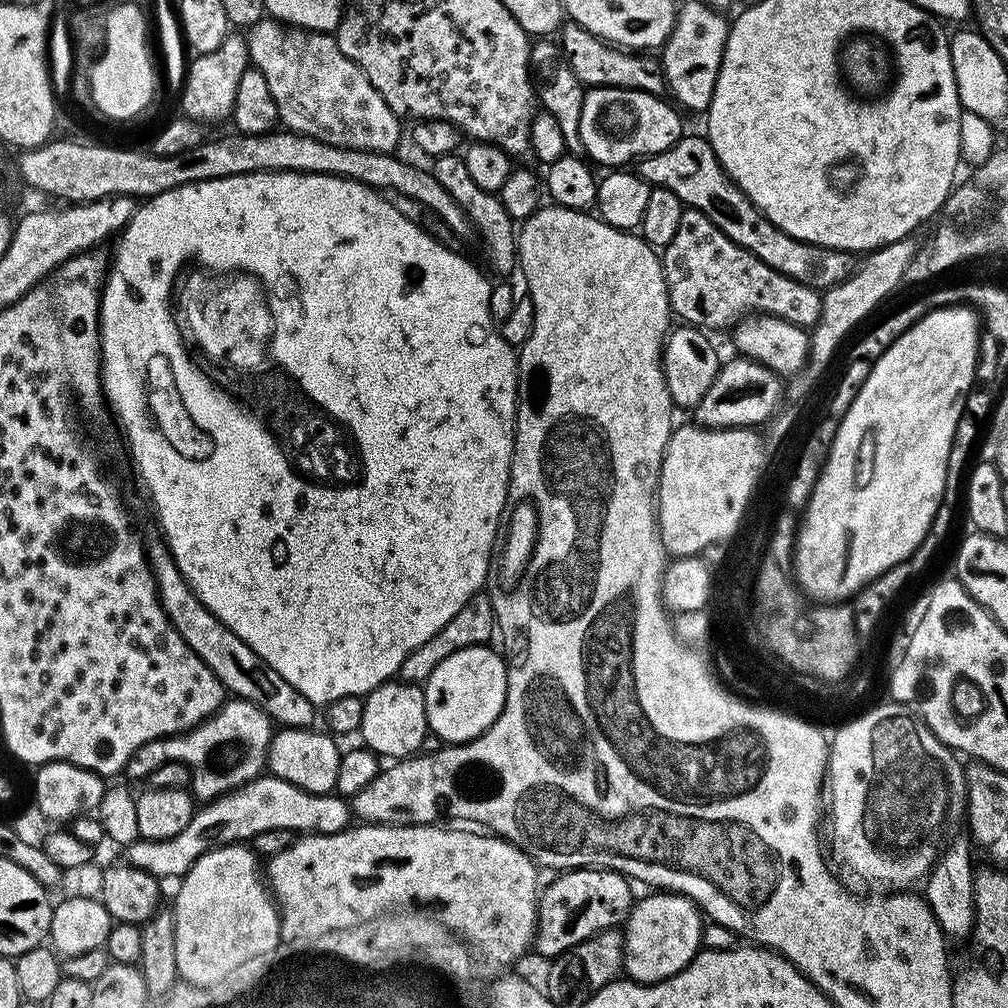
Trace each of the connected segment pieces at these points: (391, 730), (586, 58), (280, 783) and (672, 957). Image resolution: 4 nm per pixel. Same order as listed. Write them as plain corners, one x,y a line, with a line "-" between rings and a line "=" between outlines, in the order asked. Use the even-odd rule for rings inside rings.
416,682
379,684
364,697
359,739
381,758
408,758
420,752
422,738
427,734
428,719
424,705
424,689
=
567,21
559,31
559,47
571,70
587,87
611,87
638,89
641,92
659,95
665,89
663,67
656,59
648,58
646,54
635,54
615,46
592,32
578,27
572,21
=
271,774
255,776
250,782
246,782
241,788
227,792
225,796
217,796
215,800
209,800
199,807
192,816
188,826
181,833
165,840
145,840
139,838
127,845
127,863
132,864
138,870
146,870
151,876
165,878
164,876
176,876
182,878
190,870
190,866
197,861
202,854
210,849
220,848
222,845
245,843
251,841
258,834
268,830
290,829
294,834
338,833
344,831
351,823
351,807
349,801
343,796
335,794
314,794
286,782
282,778
=
667,890
657,891
656,896
637,899
622,924
624,938
623,971
627,979
637,984
657,984
660,980
678,974
701,951
705,921
702,913
687,896

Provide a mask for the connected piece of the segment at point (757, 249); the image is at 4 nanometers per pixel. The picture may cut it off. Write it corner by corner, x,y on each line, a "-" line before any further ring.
685,134
678,142
674,142
674,146
670,146
670,150
645,156
639,161
638,175
652,188
674,190
684,205
706,214
706,218
710,218
710,222
714,222
714,226
724,231
735,244
786,278
817,290
825,290
843,282
854,271
853,257
849,253
840,252
837,248
807,244
771,224
752,205
748,196
740,191
740,187
724,173
712,143
703,135

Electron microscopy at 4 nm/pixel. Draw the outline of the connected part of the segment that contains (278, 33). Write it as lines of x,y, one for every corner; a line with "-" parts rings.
265,18
253,24
246,36
248,58
251,67
257,68
274,94
278,106
279,123
285,129
312,139
318,139
334,147
350,148
358,151
395,153
400,144
401,117
392,113
390,106
382,102
382,94
370,86
363,70
342,50
338,50
335,35
314,32
306,28
289,26
275,18

